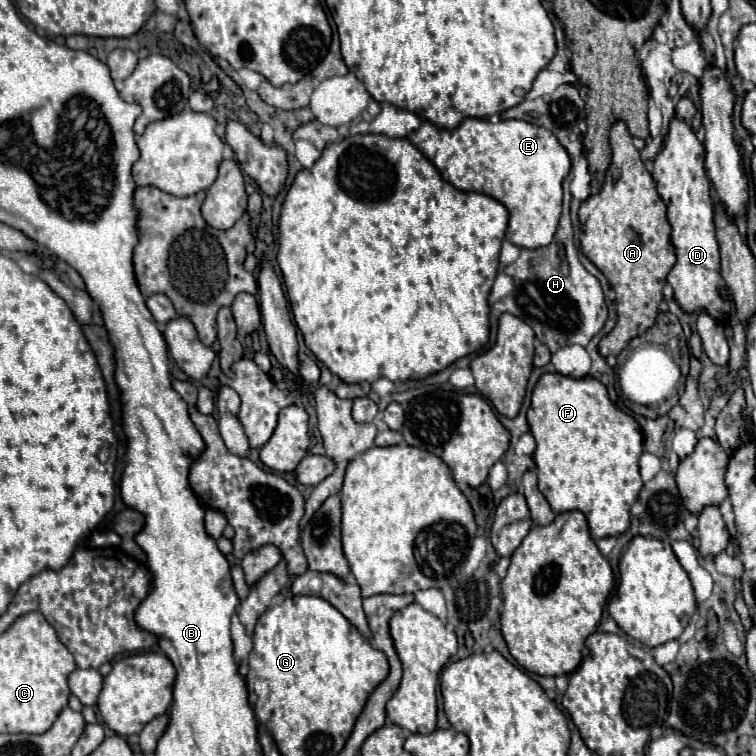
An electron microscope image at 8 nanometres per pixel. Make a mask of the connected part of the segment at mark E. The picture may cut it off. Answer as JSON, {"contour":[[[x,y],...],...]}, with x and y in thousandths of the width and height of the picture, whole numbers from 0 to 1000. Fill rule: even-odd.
{"contour":[[[616,156],[603,172],[558,161],[540,185],[601,249],[656,259],[672,275],[672,320],[688,328],[714,328],[730,320],[743,278],[743,241],[754,228],[754,209],[728,172],[693,159],[661,159],[653,164],[640,156]]]}

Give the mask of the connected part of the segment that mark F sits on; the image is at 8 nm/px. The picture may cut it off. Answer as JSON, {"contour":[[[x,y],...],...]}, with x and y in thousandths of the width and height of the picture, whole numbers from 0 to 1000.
{"contour":[[[722,492],[704,519],[698,563],[709,579],[712,646],[730,675],[735,680],[749,675],[772,677],[786,714],[828,704],[833,672],[849,648],[844,624],[849,569],[836,550],[807,532],[802,511],[780,497],[765,503]]]}

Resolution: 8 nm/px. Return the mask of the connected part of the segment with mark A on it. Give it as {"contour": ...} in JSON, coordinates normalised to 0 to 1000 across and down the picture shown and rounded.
{"contour":[[[815,161],[812,167],[810,167],[810,172],[807,172],[807,193],[810,193],[810,217],[807,217],[807,222],[804,222],[804,230],[802,230],[802,238],[799,238],[799,243],[796,243],[796,249],[794,249],[794,254],[791,257],[786,257],[786,259],[780,259],[778,265],[772,265],[770,267],[770,272],[767,272],[767,280],[765,280],[765,288],[767,288],[767,296],[772,296],[772,302],[770,302],[770,312],[767,312],[767,325],[770,325],[770,333],[772,333],[772,339],[804,368],[804,373],[807,373],[807,378],[815,384],[815,410],[817,410],[817,426],[815,426],[815,431],[812,431],[812,437],[802,444],[802,447],[796,447],[794,450],[794,455],[791,455],[791,463],[794,463],[794,468],[796,471],[807,471],[807,468],[812,468],[812,471],[817,471],[820,466],[823,466],[823,460],[836,450],[836,447],[841,447],[841,444],[847,444],[847,442],[852,442],[862,429],[865,429],[865,423],[868,423],[868,415],[870,415],[870,402],[876,399],[876,381],[878,381],[878,376],[881,376],[881,365],[884,365],[884,360],[889,357],[889,352],[892,352],[892,347],[894,347],[894,339],[892,339],[892,325],[889,325],[889,320],[886,320],[886,296],[884,296],[884,288],[881,288],[881,270],[876,267],[876,262],[870,259],[870,254],[868,254],[868,241],[865,241],[865,235],[862,235],[862,230],[852,222],[852,214],[847,212],[847,201],[839,196],[839,190],[836,190],[836,180],[833,180],[833,175],[831,175],[831,169],[828,169],[828,164],[825,161]]]}

